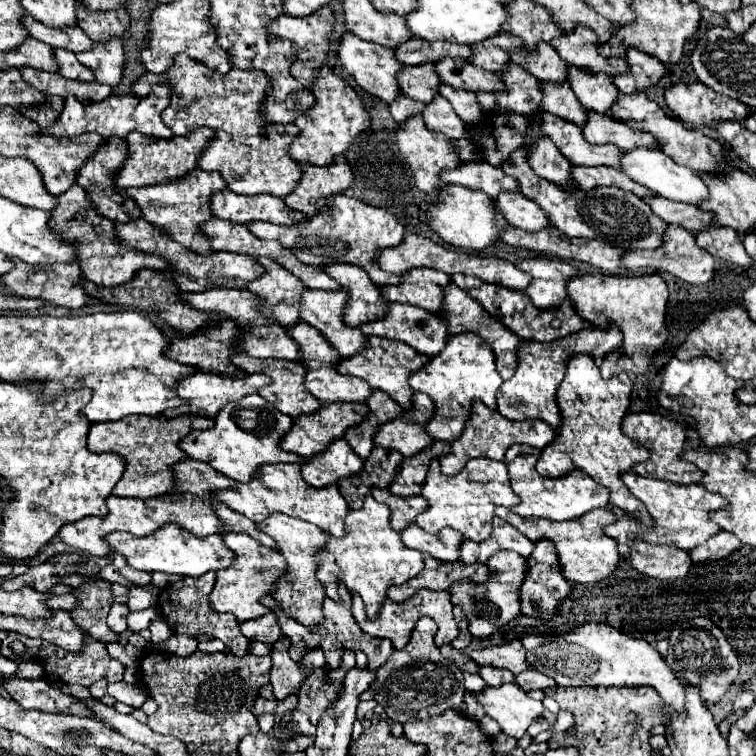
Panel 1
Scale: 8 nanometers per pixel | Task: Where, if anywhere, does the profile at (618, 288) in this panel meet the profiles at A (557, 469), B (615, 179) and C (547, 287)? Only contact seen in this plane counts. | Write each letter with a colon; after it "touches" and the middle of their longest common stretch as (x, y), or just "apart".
A: touches (610, 376)
B: apart
C: touches (566, 284)

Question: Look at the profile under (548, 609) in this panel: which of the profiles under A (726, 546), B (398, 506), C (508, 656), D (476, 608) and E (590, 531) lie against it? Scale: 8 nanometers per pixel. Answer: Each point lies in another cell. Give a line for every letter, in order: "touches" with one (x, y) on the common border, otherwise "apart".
A: apart
B: apart
C: apart
D: touches (520, 586)
E: touches (556, 558)

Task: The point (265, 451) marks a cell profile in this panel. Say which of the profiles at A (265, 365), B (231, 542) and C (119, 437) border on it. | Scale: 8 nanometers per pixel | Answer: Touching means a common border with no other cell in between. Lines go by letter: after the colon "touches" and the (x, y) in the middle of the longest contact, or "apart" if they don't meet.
A: touches (273, 406)
B: apart
C: touches (190, 432)

